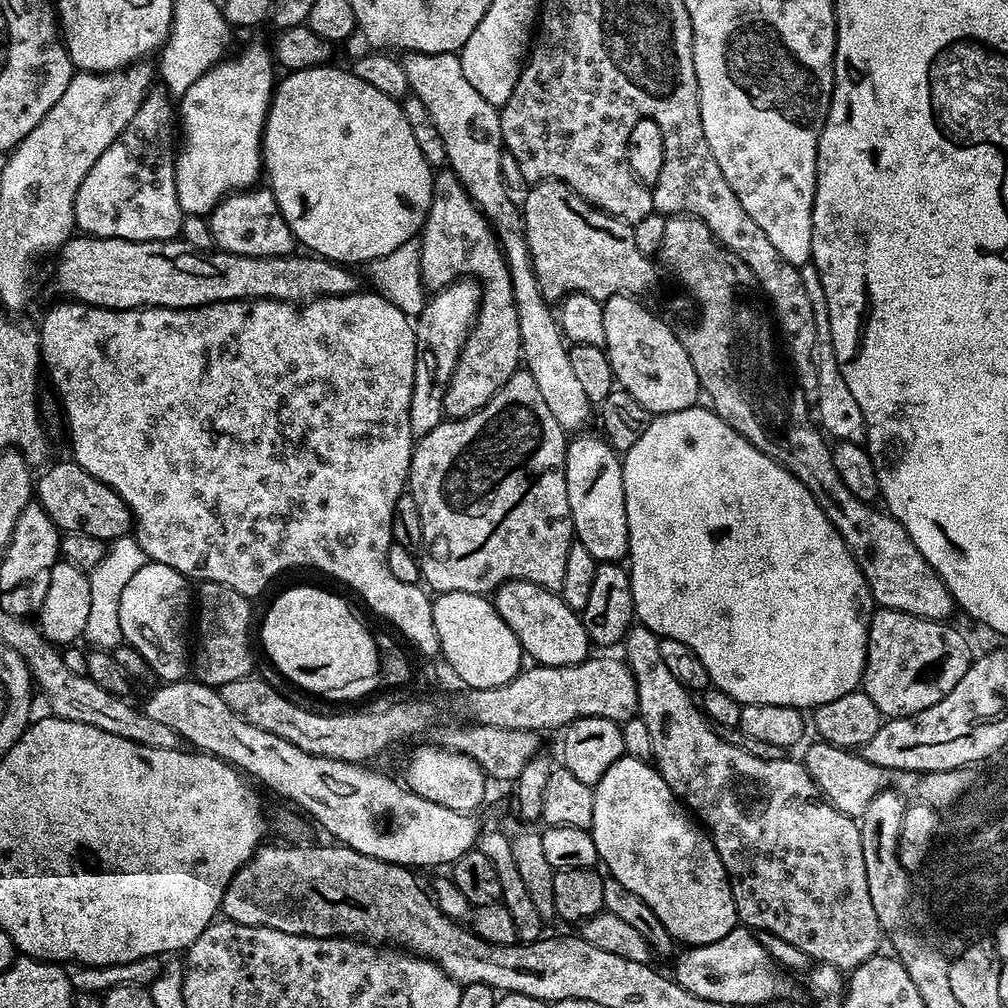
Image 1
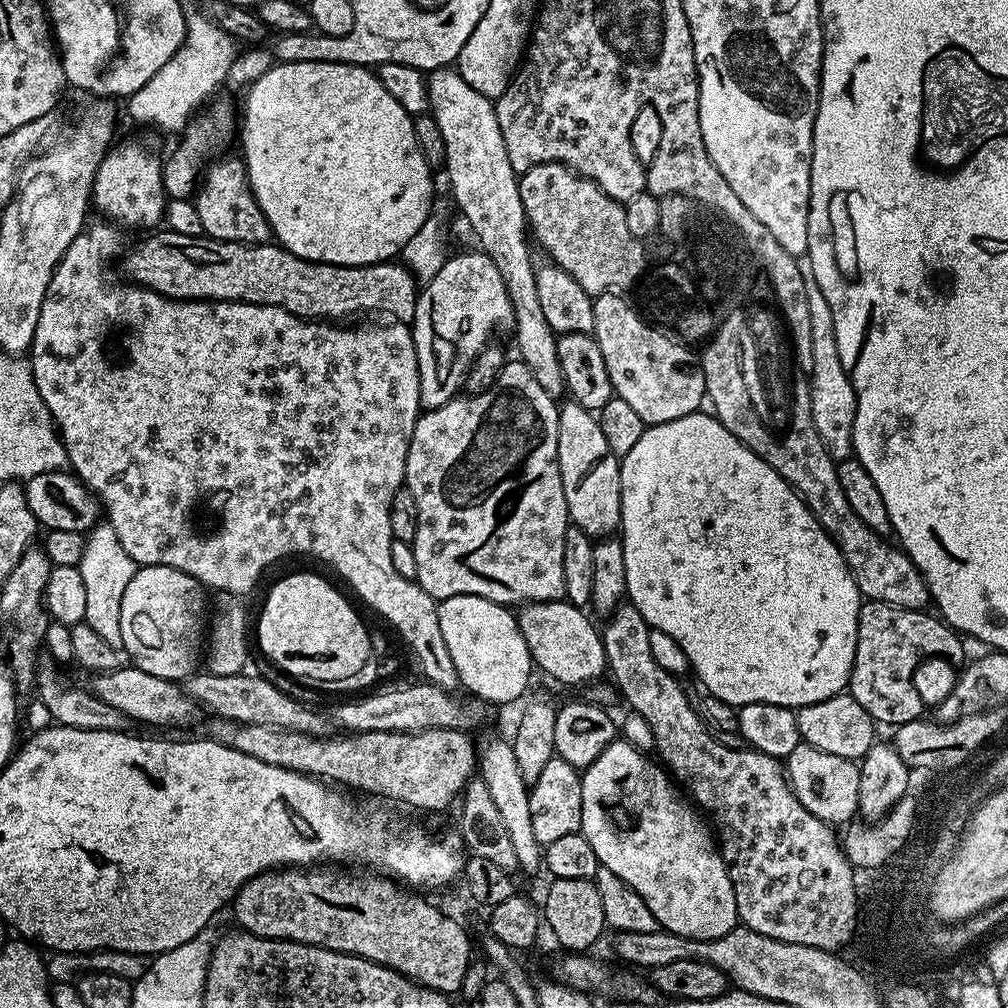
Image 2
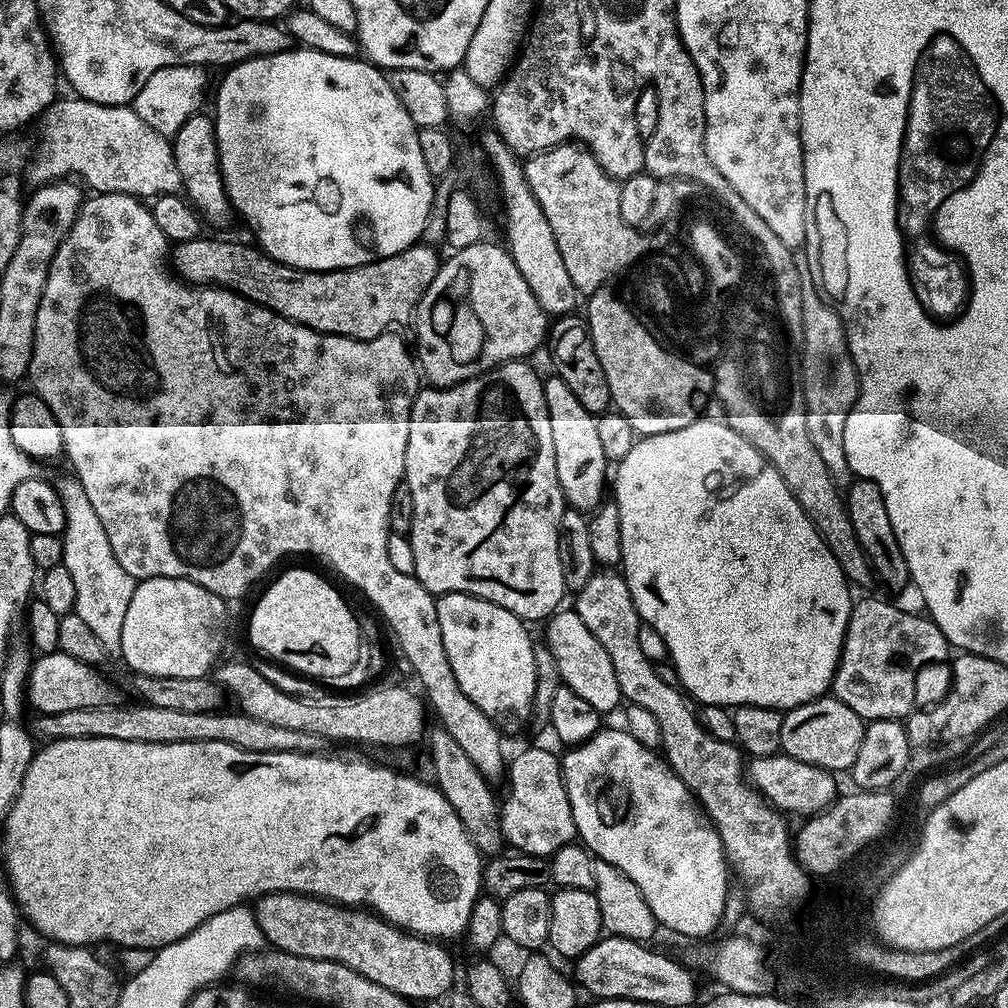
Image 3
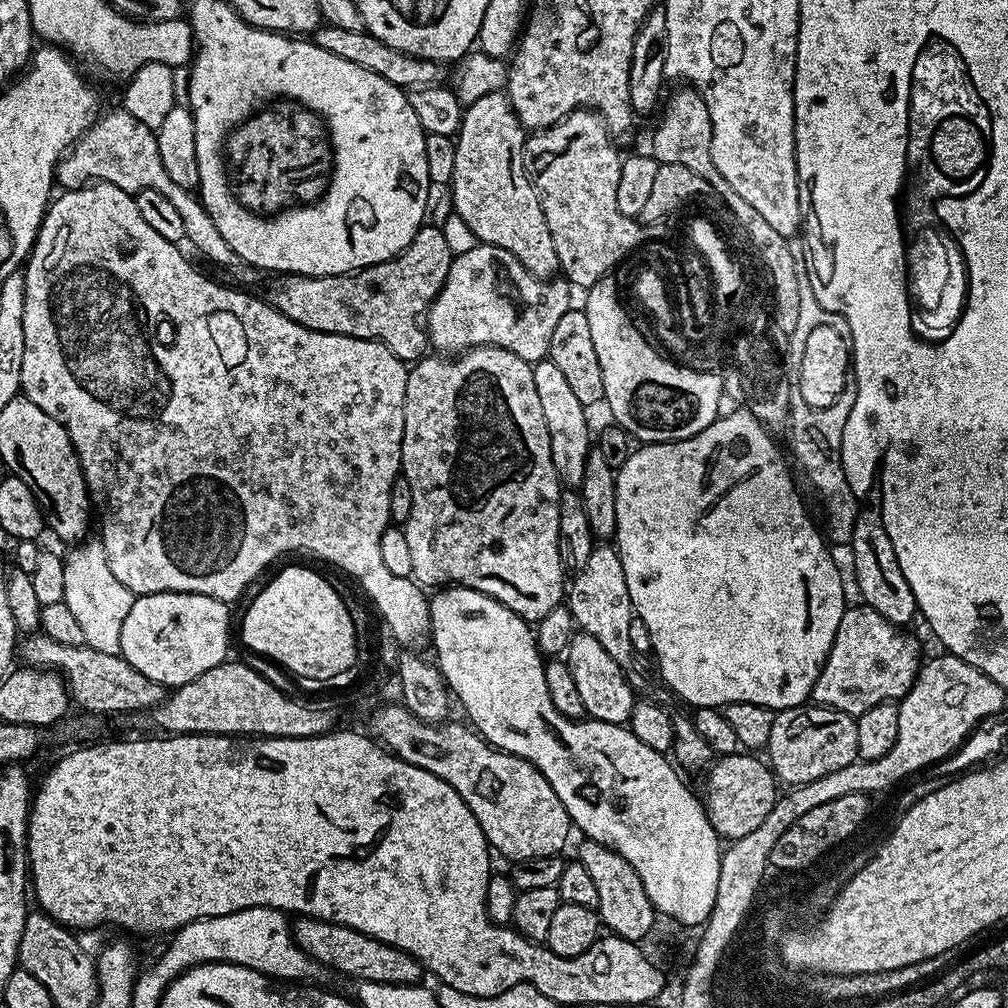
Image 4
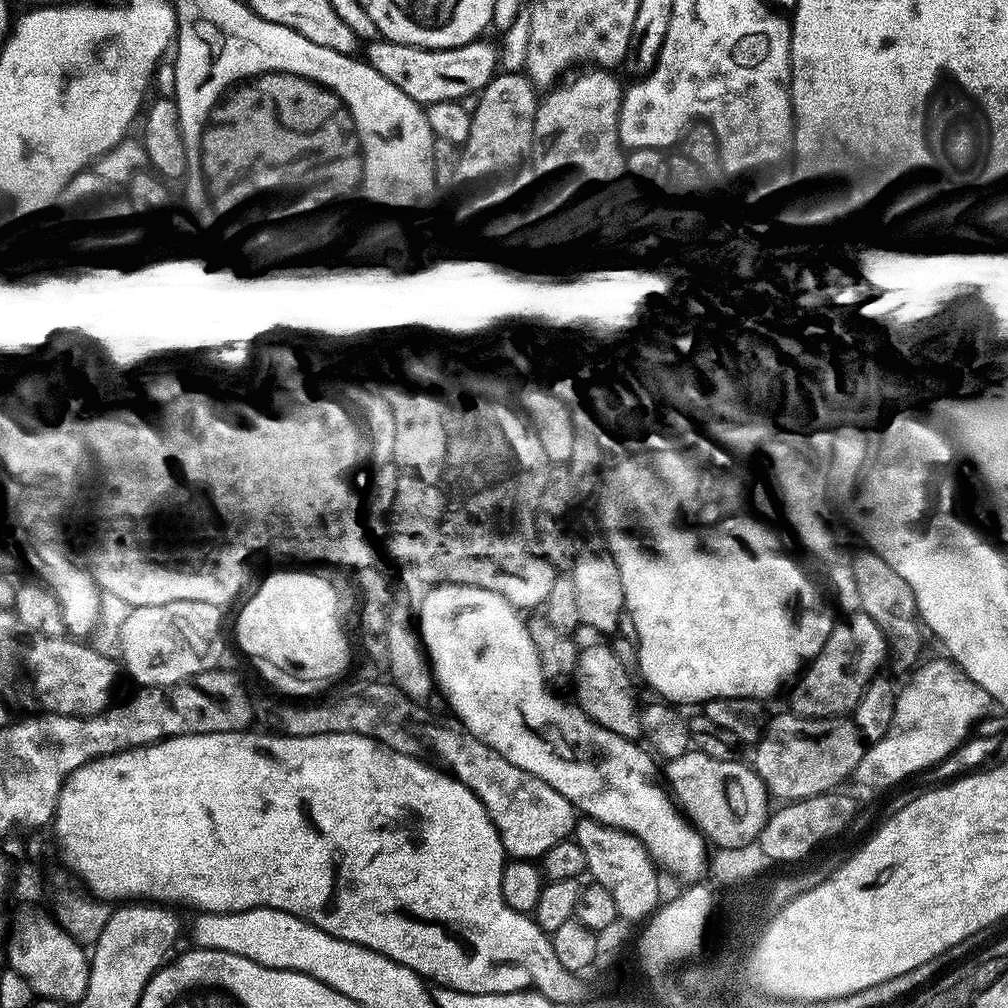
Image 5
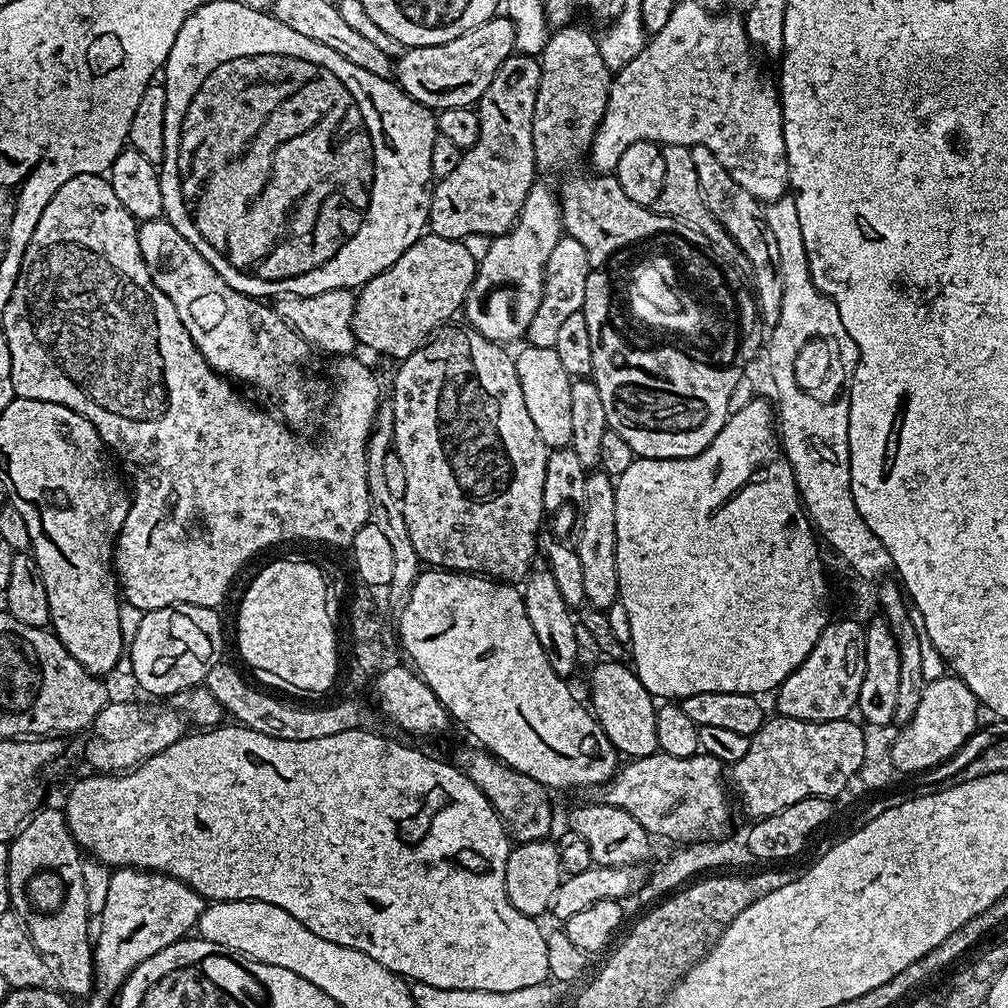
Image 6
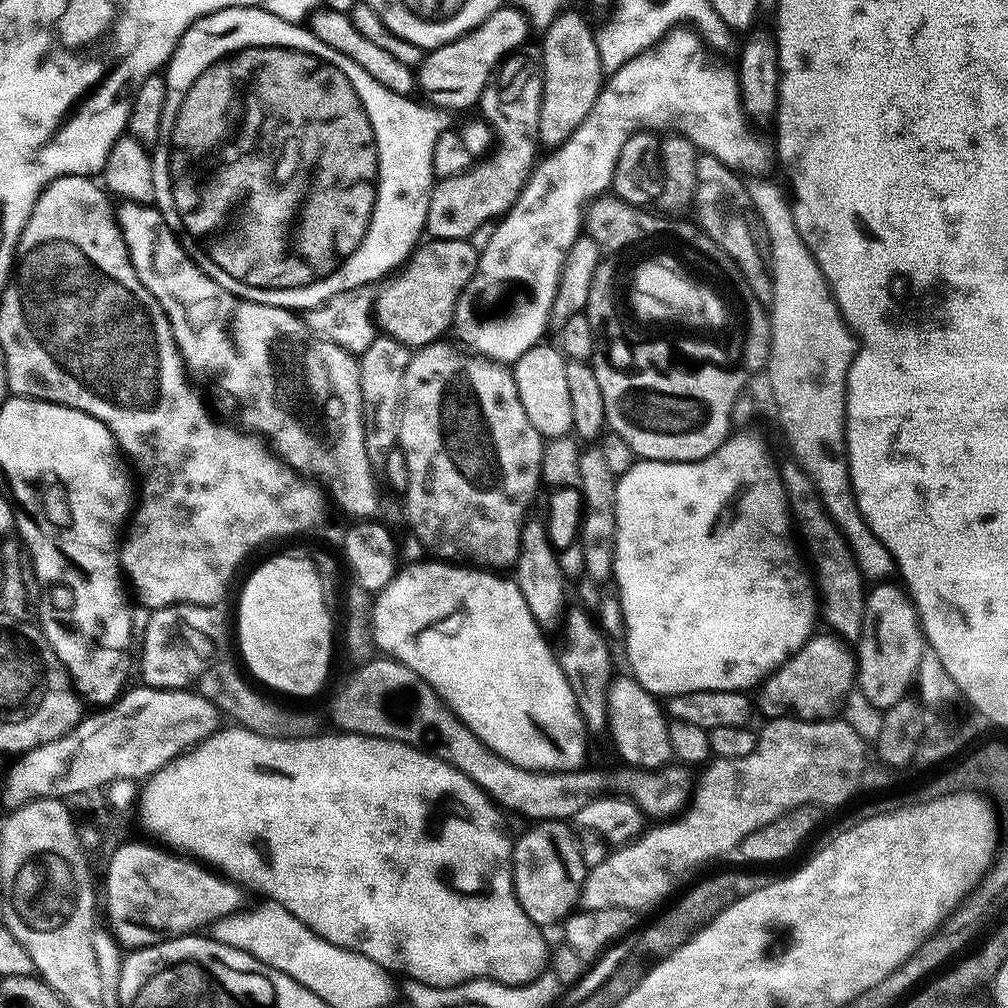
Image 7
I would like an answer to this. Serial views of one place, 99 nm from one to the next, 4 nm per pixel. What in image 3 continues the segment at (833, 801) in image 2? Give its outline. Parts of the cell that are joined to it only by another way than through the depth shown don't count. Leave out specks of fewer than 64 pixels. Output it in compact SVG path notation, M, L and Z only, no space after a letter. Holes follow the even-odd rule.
M783 754L757 756L747 765L746 772L751 783L763 793L769 804L785 814L797 812L800 818L823 812L838 796L838 791L836 792L837 777L827 768L798 762L798 758L790 758Z

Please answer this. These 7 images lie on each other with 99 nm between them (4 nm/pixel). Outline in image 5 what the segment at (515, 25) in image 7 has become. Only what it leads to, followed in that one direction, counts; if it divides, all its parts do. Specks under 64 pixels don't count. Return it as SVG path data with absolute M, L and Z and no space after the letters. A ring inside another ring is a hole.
M377 38L367 45L368 56L366 63L368 67L376 71L376 75L384 79L384 83L398 86L402 94L406 94L409 100L418 106L427 106L434 102L446 100L467 101L467 96L475 97L483 92L484 88L491 82L493 76L498 72L498 48L495 43L487 44L484 38L471 40L469 44L463 44L457 48L419 48L409 44L399 44L393 40Z

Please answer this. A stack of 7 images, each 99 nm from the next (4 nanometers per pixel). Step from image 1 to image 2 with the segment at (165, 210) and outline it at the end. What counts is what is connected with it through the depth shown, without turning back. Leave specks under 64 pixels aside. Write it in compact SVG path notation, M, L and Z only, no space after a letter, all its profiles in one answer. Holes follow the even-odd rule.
M126 142L117 146L109 151L96 171L92 183L93 207L95 211L97 208L102 212L105 219L121 227L155 229L163 221L168 201L164 190L163 163L150 149L138 142Z

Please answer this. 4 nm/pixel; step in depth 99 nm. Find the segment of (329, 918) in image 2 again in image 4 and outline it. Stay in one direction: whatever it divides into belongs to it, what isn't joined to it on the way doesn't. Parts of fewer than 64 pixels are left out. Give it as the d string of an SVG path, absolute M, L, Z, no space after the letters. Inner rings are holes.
M302 916L292 924L292 937L296 939L297 946L319 965L326 964L330 968L337 968L338 971L353 976L353 981L369 980L383 984L421 983L422 965L413 956L356 932L353 928L315 920L313 916Z

